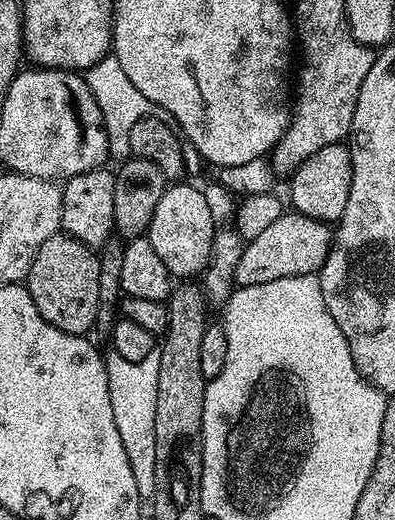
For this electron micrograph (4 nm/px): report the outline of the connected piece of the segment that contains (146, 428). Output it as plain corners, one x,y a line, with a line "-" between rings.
111,351
105,357
108,374
108,394
112,398
112,415
116,417
116,430
120,430
120,442
128,450
132,474
136,474
136,486
143,494
154,491
154,458
152,455
152,417
156,410
156,374
158,365
153,359
144,362
127,362
120,354

